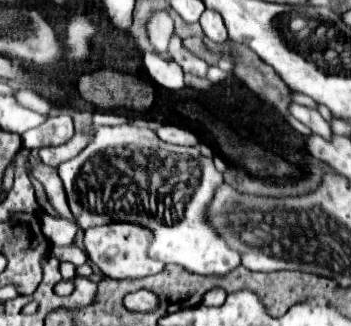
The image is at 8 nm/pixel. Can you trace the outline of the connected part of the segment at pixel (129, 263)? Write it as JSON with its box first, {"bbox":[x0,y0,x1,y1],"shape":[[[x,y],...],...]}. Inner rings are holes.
{"bbox":[84,224,164,280],"shape":[[[108,224],[102,228],[88,228],[84,232],[84,248],[88,258],[102,270],[104,276],[114,280],[140,280],[144,276],[154,276],[164,270],[162,262],[150,260],[146,248],[150,244],[150,232],[146,228],[138,228],[134,224]]]}

